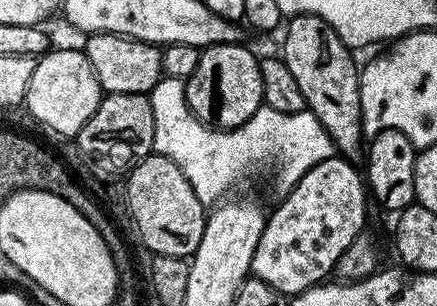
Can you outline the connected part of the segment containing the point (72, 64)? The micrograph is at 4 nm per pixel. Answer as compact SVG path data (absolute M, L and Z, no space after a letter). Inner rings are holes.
M49 50L37 58L34 77L30 77L24 103L28 111L44 127L49 127L56 135L74 137L94 117L102 98L100 82L94 69L88 63L83 50Z

